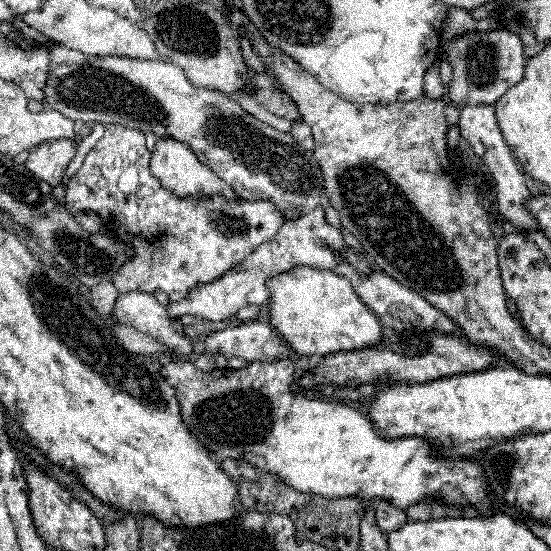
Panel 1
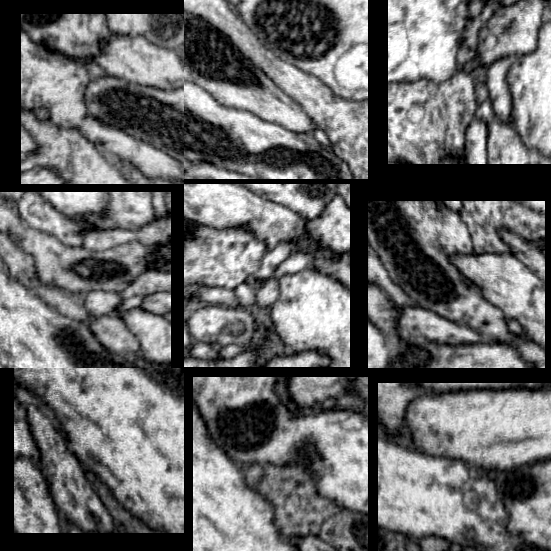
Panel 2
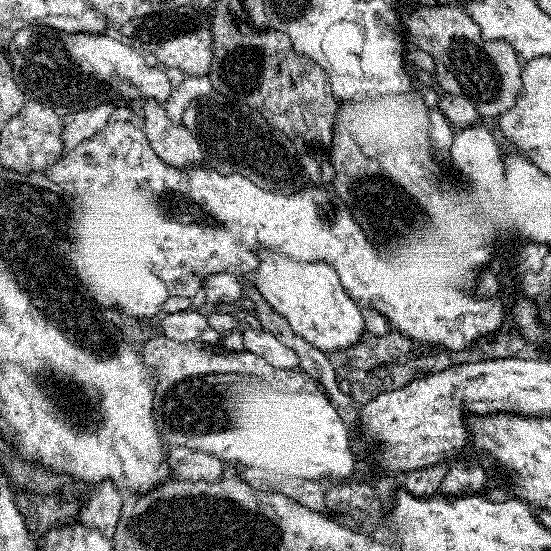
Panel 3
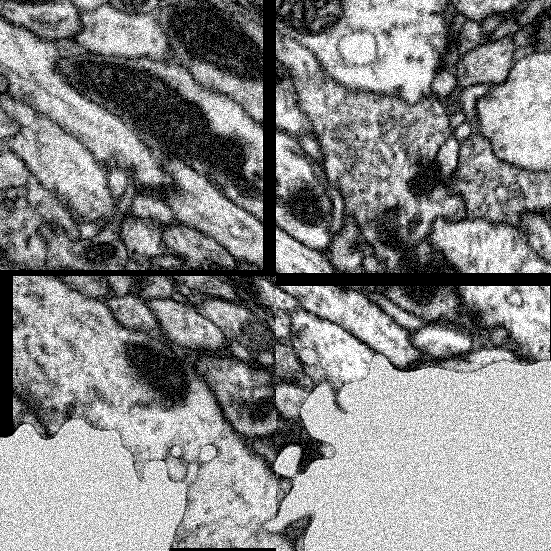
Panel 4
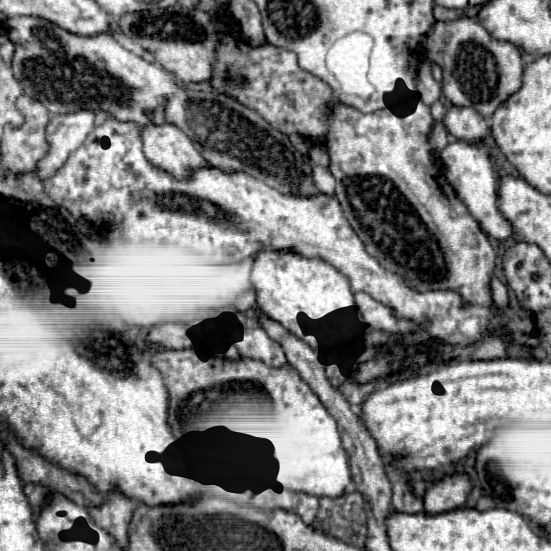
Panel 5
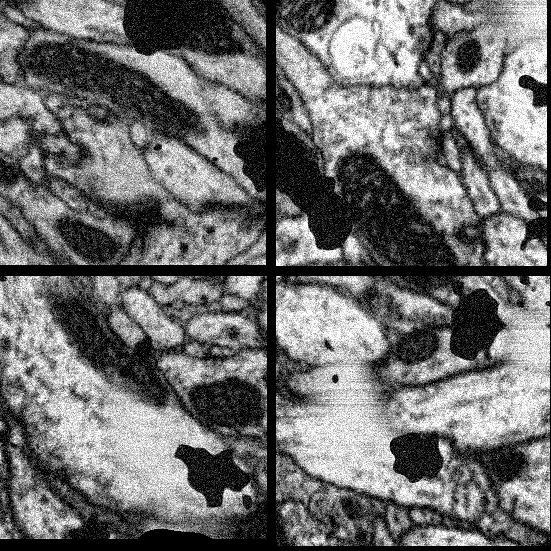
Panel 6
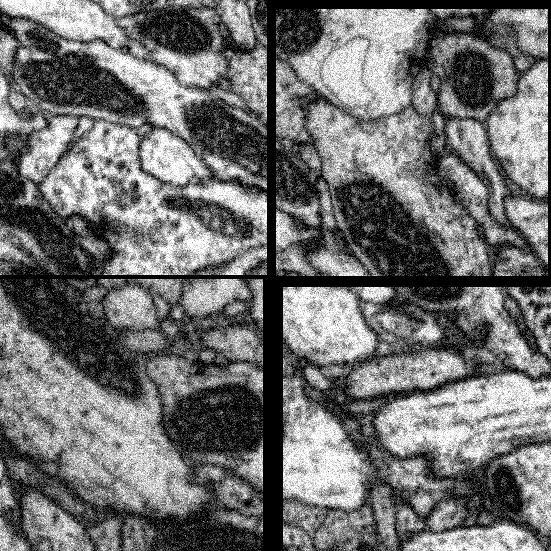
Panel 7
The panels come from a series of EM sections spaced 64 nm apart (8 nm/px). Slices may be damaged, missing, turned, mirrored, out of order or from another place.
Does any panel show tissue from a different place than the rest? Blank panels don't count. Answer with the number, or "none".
none

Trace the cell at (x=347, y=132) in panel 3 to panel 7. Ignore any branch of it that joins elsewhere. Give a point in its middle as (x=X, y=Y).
(x=403, y=226)

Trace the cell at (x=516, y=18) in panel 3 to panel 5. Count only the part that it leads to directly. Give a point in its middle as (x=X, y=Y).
(x=525, y=20)

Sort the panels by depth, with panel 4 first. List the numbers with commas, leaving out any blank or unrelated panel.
4, 2, 6, 1, 7, 5, 3

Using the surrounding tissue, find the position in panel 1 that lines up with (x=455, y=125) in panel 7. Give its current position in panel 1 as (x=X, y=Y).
(x=465, y=112)

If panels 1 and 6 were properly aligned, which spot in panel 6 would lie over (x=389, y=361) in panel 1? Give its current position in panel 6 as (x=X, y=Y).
(x=391, y=367)

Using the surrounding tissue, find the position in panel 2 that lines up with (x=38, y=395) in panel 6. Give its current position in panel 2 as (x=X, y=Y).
(x=49, y=374)

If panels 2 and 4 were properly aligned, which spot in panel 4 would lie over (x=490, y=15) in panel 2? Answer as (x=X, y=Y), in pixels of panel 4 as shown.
(x=465, y=48)

